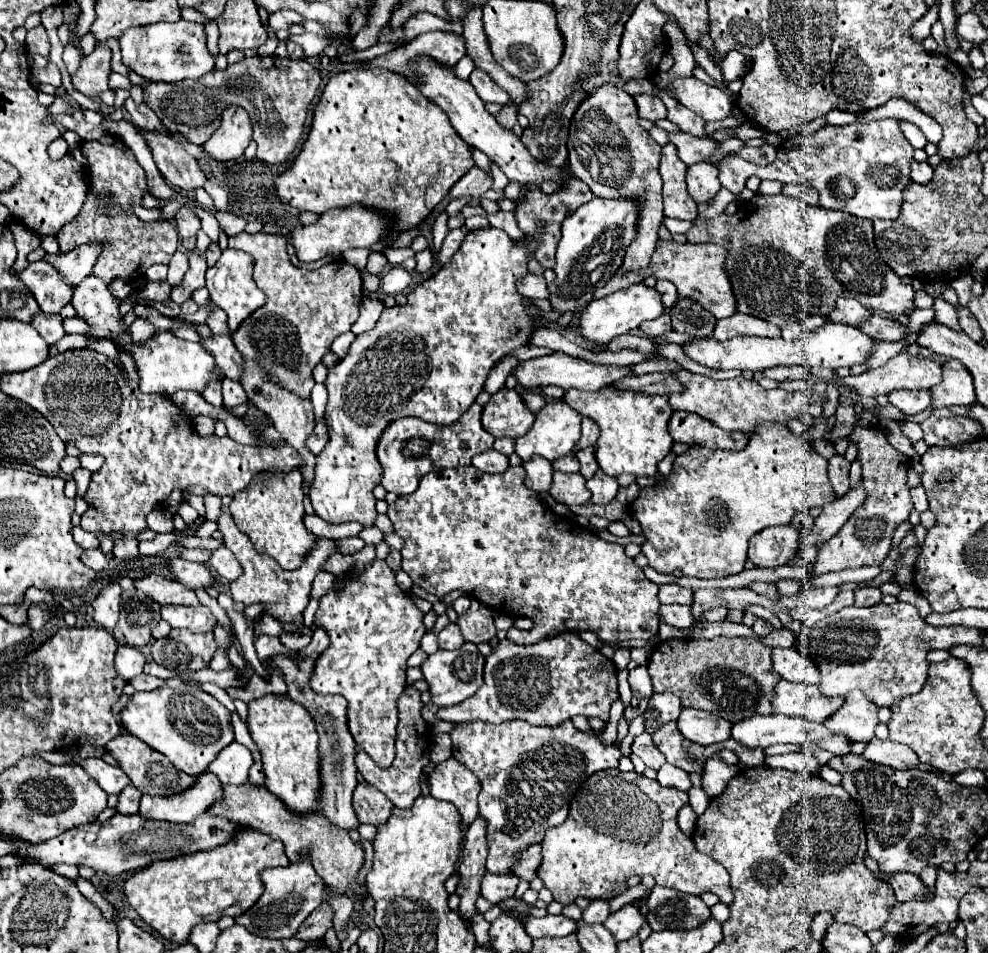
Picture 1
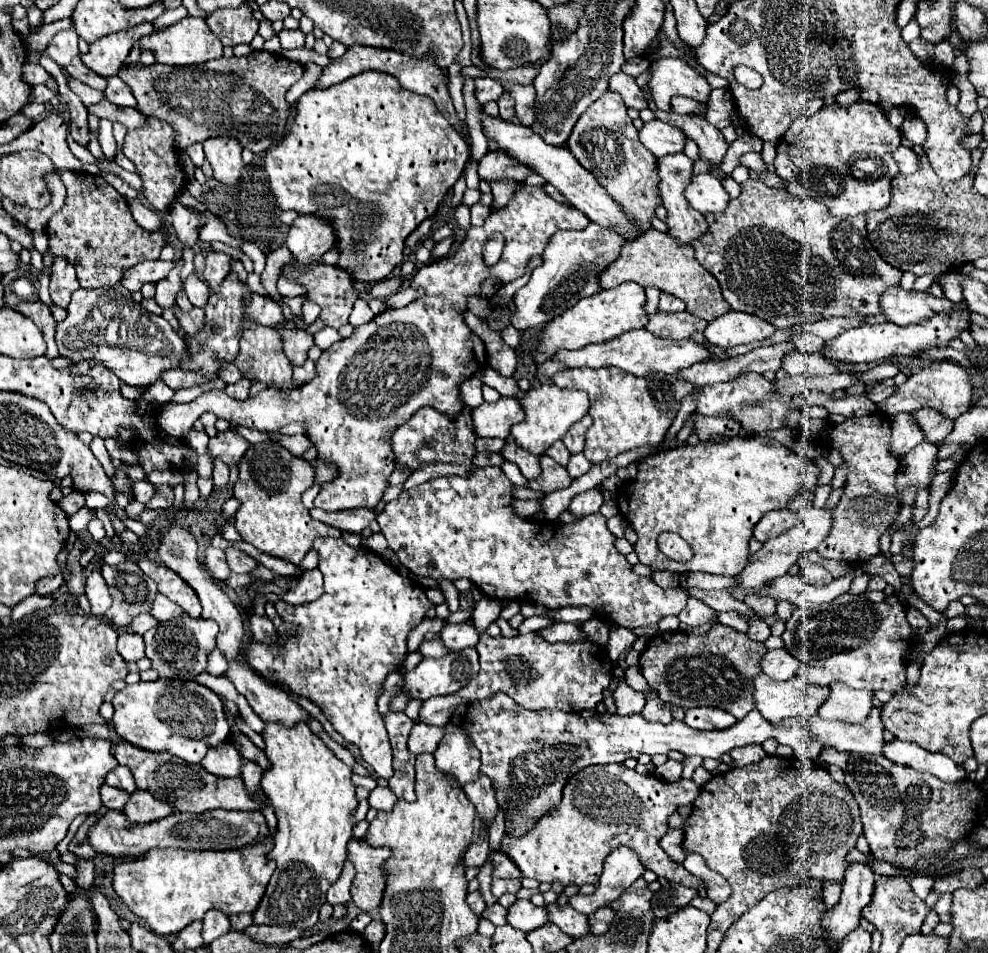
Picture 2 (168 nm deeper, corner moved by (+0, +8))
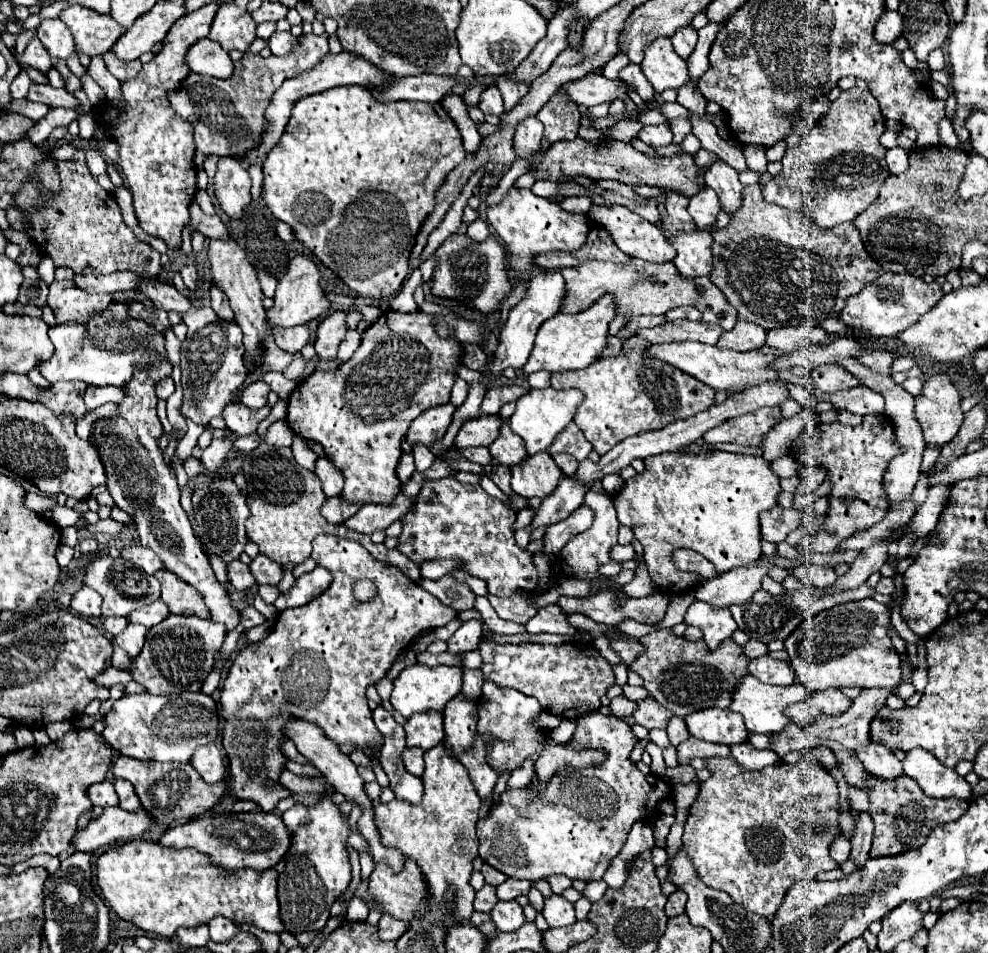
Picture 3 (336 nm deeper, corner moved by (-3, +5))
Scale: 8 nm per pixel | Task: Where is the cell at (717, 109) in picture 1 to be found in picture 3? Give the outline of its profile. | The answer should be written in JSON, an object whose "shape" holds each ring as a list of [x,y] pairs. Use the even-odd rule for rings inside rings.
{"shape":[[[660,37],[652,45],[648,45],[644,51],[644,61],[640,65],[656,93],[662,93],[666,89],[678,91],[690,81],[688,65],[674,53],[672,41],[668,37]]]}

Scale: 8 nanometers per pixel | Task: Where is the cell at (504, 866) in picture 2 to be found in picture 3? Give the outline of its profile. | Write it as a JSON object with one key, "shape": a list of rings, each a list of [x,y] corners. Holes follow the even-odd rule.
{"shape":[[[486,863],[482,865],[482,869],[480,869],[480,871],[482,871],[482,875],[486,877],[486,883],[488,883],[488,885],[494,885],[494,887],[496,887],[496,885],[500,885],[500,883],[504,883],[504,881],[508,879],[504,873],[500,873],[498,869],[494,869],[494,867],[486,865]]]}

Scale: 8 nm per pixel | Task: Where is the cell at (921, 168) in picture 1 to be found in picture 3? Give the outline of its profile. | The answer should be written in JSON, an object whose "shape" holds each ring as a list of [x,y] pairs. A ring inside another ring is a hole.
{"shape":[[[902,147],[888,149],[886,151],[886,163],[888,163],[888,169],[890,169],[892,175],[904,173],[906,165],[908,165],[908,151],[904,151]]]}

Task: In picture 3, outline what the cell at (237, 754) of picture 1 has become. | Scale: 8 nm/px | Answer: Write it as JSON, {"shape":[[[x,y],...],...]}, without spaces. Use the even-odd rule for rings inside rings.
{"shape":[[[214,743],[196,749],[196,753],[194,753],[190,763],[200,773],[200,777],[204,781],[208,781],[208,783],[218,783],[218,781],[224,781],[224,777],[226,777],[224,755]]]}

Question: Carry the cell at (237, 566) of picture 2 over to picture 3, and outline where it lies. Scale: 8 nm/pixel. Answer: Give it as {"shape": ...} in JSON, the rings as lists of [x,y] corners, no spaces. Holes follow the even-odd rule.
{"shape":[[[256,555],[250,563],[250,571],[258,585],[276,585],[282,579],[282,567],[274,561],[270,561],[266,555]]]}

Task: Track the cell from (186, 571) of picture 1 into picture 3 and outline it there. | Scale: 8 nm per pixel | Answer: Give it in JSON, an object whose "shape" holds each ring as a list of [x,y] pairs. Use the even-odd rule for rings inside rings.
{"shape":[[[238,559],[234,563],[230,563],[226,569],[228,569],[228,581],[230,581],[230,585],[234,589],[238,589],[238,591],[252,589],[252,585],[256,583],[254,577],[252,577],[252,573],[250,573],[250,569],[248,569],[248,565],[244,565]]]}

